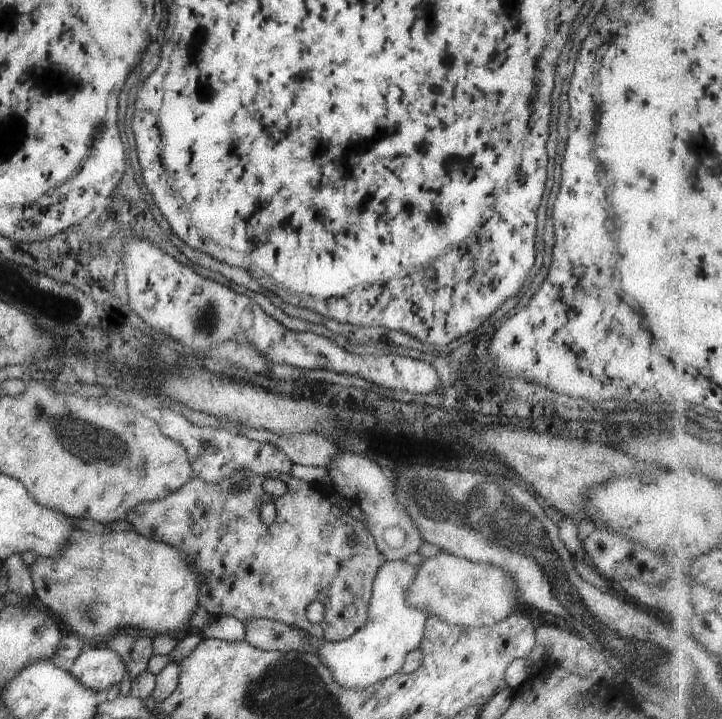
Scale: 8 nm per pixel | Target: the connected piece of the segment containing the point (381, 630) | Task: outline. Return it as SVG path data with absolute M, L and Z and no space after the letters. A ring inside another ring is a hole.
M401 559L385 561L377 567L372 580L365 624L351 636L340 641L322 641L307 635L320 661L332 672L332 679L344 689L363 690L390 674L403 664L405 654L418 648L424 632L427 613L404 603L406 586L411 582L416 565Z

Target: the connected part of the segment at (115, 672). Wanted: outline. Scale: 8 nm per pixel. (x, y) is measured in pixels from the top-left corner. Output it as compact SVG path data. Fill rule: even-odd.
M91 648L73 659L68 673L102 695L102 699L111 701L119 693L124 668L119 655L110 648Z

